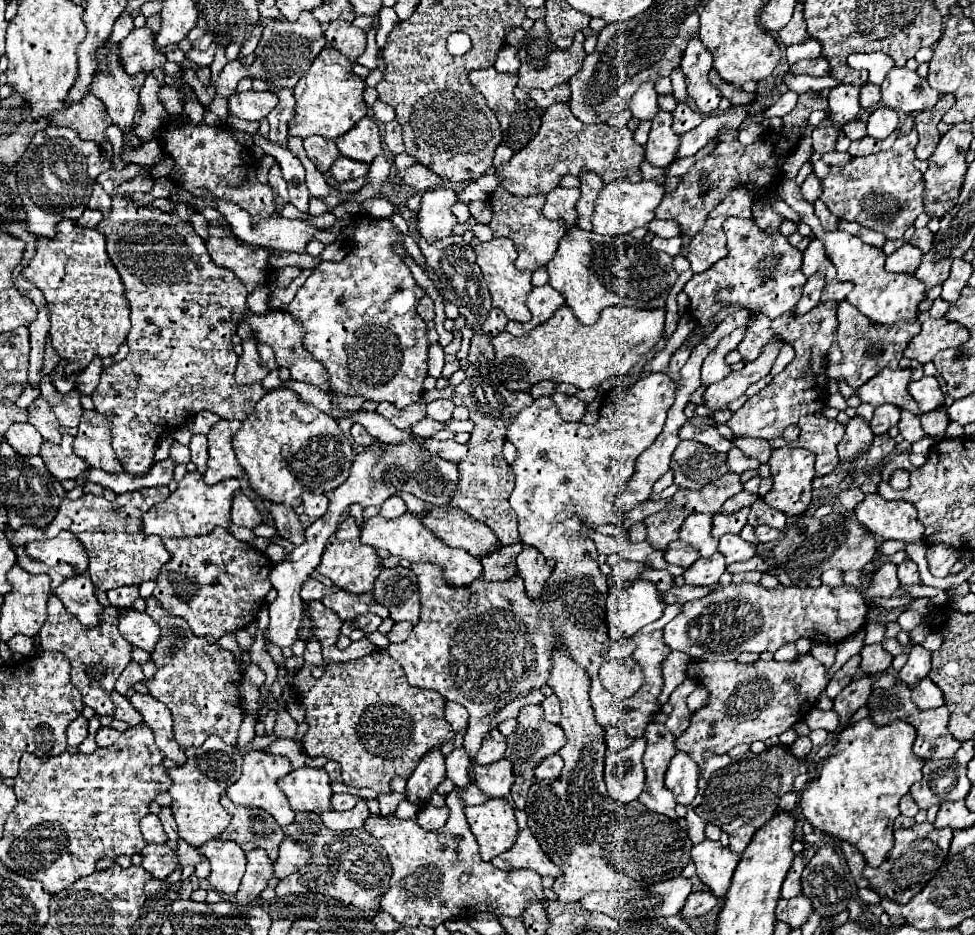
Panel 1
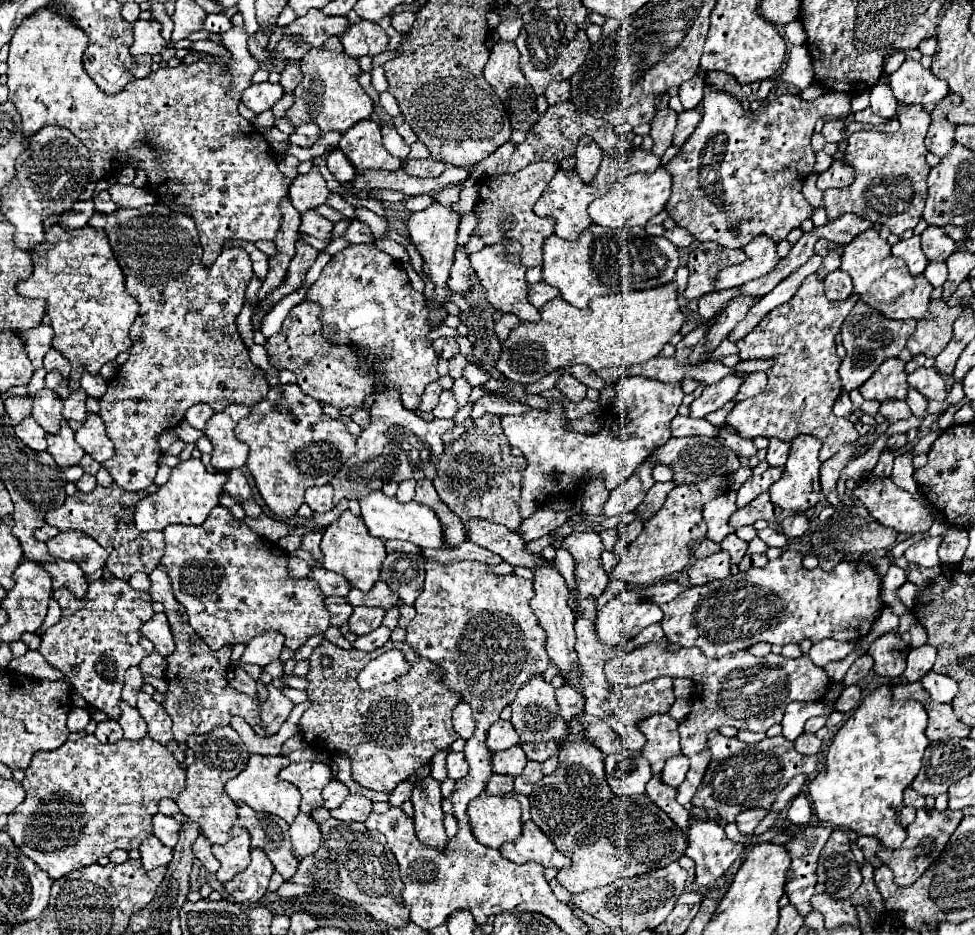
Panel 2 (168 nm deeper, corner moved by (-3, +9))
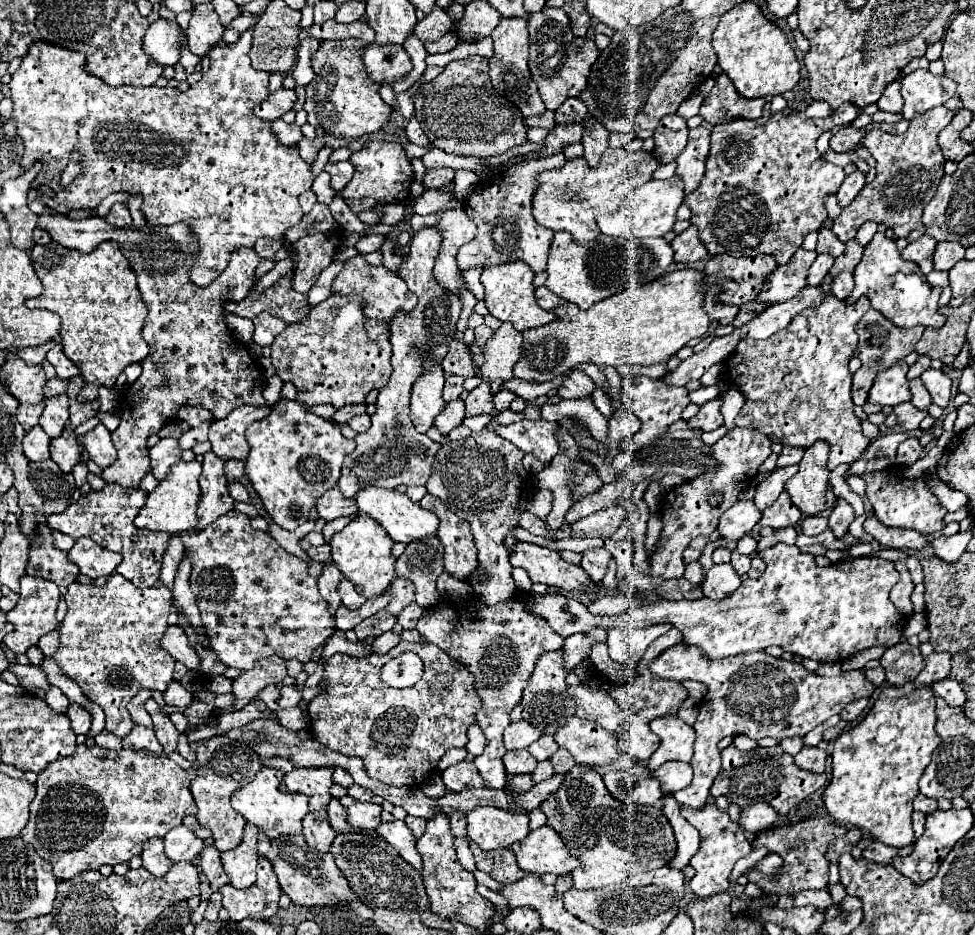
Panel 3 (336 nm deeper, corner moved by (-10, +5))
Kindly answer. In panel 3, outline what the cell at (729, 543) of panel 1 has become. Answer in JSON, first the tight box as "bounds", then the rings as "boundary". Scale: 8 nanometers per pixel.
{"bounds":[731,552,751,576],"boundary":[[[733,552],[733,554],[731,554],[731,566],[735,568],[735,572],[737,572],[739,576],[747,574],[749,564],[751,564],[751,558],[749,558],[749,556],[743,556],[743,554],[739,554],[739,552]]]}

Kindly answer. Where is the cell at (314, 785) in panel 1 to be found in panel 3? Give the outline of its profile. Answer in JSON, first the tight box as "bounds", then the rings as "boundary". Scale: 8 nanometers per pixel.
{"bounds":[279,768,333,810],"boundary":[[[293,768],[289,774],[283,776],[279,790],[281,792],[299,792],[309,798],[309,810],[327,808],[331,794],[329,788],[333,786],[331,780],[333,768]]]}

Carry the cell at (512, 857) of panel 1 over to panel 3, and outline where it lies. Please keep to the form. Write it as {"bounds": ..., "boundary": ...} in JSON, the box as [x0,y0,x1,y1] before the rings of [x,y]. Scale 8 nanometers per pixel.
{"bounds":[511,826,581,874],"boundary":[[[541,826],[527,834],[523,842],[515,842],[511,850],[517,856],[519,868],[531,874],[567,874],[581,866],[581,862],[569,854],[561,836],[549,828]]]}

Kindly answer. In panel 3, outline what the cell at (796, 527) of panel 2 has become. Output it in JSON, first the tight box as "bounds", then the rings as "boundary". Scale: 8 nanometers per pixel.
{"bounds":[801,516,827,536],"boundary":[[[805,516],[801,520],[801,532],[807,536],[817,536],[827,530],[827,518],[823,516]]]}

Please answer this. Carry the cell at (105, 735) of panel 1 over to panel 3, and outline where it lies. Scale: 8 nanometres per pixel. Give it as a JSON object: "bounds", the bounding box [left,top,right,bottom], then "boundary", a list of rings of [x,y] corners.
{"bounds":[95,730,121,750],"boundary":[[[103,730],[101,734],[95,736],[95,744],[101,746],[101,748],[107,748],[107,750],[119,750],[121,748],[121,740],[115,738],[111,732]]]}

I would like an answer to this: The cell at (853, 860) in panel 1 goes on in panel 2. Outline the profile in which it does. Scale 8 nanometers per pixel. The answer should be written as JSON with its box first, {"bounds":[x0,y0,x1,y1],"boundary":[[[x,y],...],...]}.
{"bounds":[856,836,882,868],"boundary":[[[860,836],[860,838],[856,840],[856,844],[858,844],[858,848],[864,852],[866,862],[872,864],[874,868],[878,868],[878,866],[880,866],[880,860],[876,858],[876,852],[882,848],[880,842],[878,842],[876,838],[872,838],[872,836]]]}

